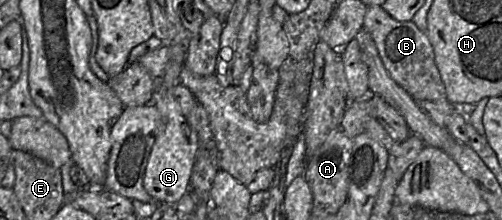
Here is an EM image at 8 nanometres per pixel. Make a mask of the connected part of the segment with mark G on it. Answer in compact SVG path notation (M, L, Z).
M156 89L152 99L148 104L153 105L156 102L156 107L160 113L159 133L152 147L152 151L147 164L143 185L146 191L160 203L176 204L181 198L190 191L190 178L199 147L199 138L187 117L182 114L179 104L176 100L162 92L166 89Z

